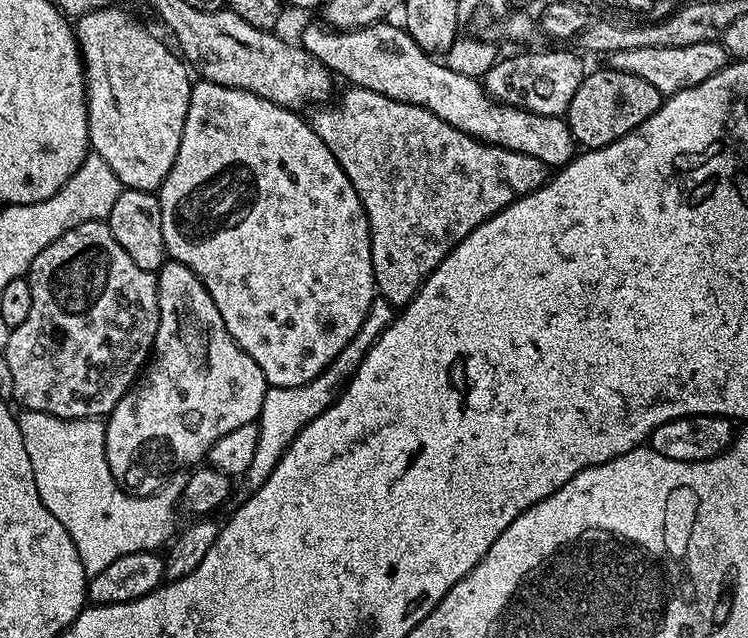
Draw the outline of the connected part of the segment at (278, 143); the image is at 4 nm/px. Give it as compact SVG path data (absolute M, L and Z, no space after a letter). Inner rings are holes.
M206 79L193 83L176 161L158 189L165 253L182 266L194 270L194 274L206 286L210 298L214 298L214 306L218 306L218 314L222 314L222 322L226 322L226 330L232 335L233 342L246 354L250 354L254 362L258 362L265 380L274 388L302 386L324 373L334 358L342 354L346 342L358 334L358 326L366 322L370 306L378 299L372 265L370 226L362 202L350 178L346 178L342 166L338 166L334 154L330 154L326 142L322 142L311 123L300 116L303 115L299 111L283 108L246 90L218 86Z

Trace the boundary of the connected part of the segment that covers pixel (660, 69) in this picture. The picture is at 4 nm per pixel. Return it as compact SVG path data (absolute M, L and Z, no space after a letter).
M697 42L695 46L662 46L661 48L638 46L634 50L609 52L606 56L607 67L626 74L634 74L638 78L650 82L650 86L654 86L654 90L658 90L661 97L664 98L678 94L682 90L690 90L694 86L698 86L698 82L706 82L706 78L718 74L718 70L725 68L728 63L730 63L730 57L727 50L724 49L723 43L720 42Z

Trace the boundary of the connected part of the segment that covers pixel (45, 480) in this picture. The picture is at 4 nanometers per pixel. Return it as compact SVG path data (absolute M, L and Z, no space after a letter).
M21 411L18 416L22 430L22 446L26 446L26 454L30 454L30 466L34 470L34 482L38 486L38 494L66 526L66 534L70 534L70 542L78 550L78 558L82 558L85 576L98 574L98 570L106 570L114 558L122 558L122 554L135 552L155 552L163 549L173 539L177 531L175 512L178 504L173 500L152 500L149 496L134 496L124 491L120 483L110 474L110 466L104 457L104 426L105 421L67 420L41 412Z

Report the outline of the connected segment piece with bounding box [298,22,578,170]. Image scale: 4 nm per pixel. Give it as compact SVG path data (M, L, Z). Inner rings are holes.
M381 22L371 24L365 28L355 28L352 32L342 32L325 26L323 23L308 24L304 33L298 39L299 47L304 48L318 62L325 64L337 77L340 76L349 85L374 90L386 98L394 98L398 102L406 102L414 106L422 106L430 110L430 114L438 114L442 122L450 122L458 130L465 132L476 140L483 140L486 144L495 144L497 148L514 150L518 154L530 154L530 158L538 158L538 162L547 164L549 169L559 170L565 164L569 164L572 157L577 155L578 145L572 138L572 131L567 119L558 116L543 116L527 112L524 108L518 108L515 104L503 104L500 100L488 95L484 91L484 85L475 76L458 74L458 70L450 70L447 63L438 61L429 53L424 52L410 38L410 34L399 23Z

